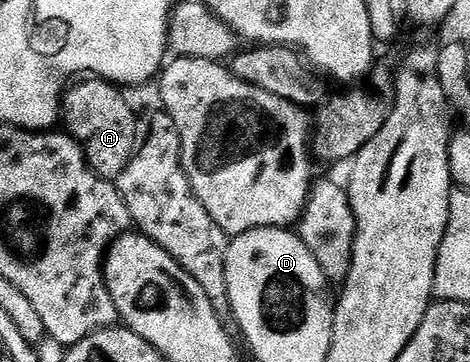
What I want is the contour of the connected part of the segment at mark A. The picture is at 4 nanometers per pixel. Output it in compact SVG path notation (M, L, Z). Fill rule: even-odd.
M84 77L73 82L65 90L59 122L62 127L64 123L63 130L83 149L90 169L103 179L119 179L138 150L138 117L130 109L130 105L126 105L123 90L117 84L109 83L107 79Z

